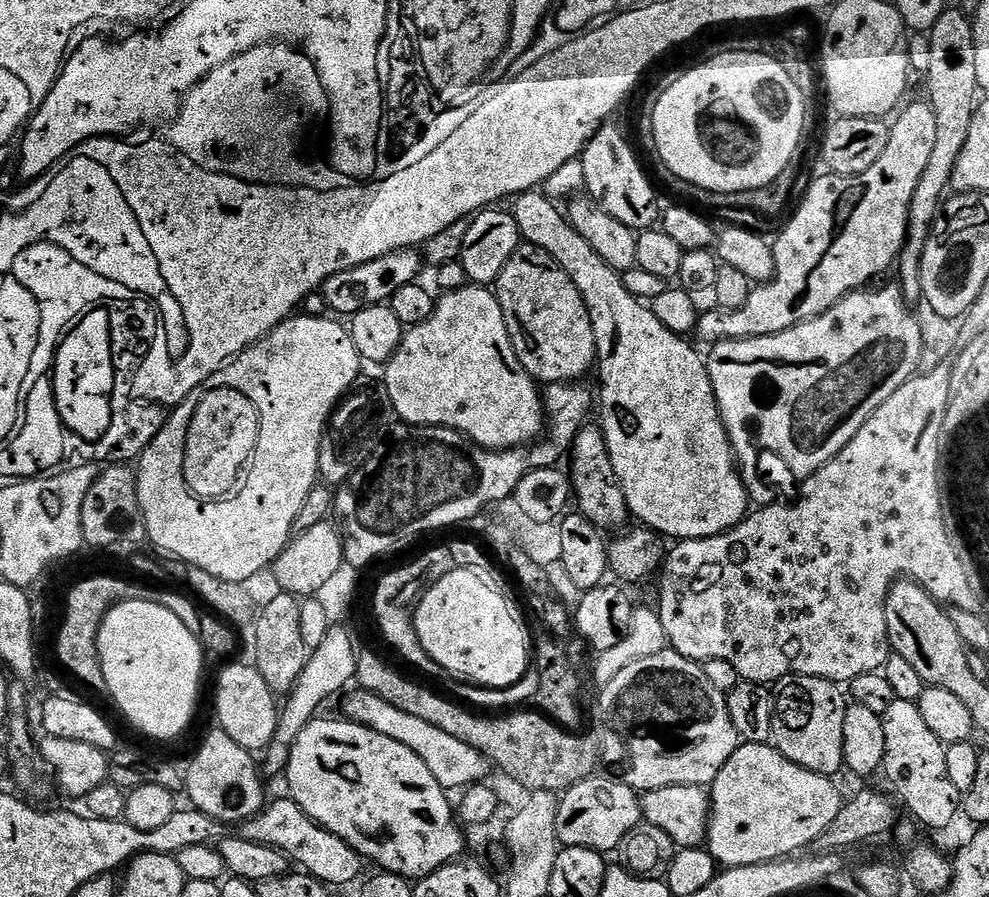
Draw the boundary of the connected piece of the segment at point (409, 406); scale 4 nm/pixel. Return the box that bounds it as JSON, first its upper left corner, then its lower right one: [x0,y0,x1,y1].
[382,286,545,450]

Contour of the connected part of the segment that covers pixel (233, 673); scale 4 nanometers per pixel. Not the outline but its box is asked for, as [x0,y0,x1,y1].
[216,663,281,754]

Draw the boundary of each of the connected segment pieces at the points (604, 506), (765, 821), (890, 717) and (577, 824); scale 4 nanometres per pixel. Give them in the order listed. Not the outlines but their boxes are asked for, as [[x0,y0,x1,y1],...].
[[570,426,630,530],[706,743,842,868],[882,699,962,830],[556,774,642,854]]

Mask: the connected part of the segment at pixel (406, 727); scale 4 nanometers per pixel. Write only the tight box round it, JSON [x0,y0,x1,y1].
[343,690,490,790]

